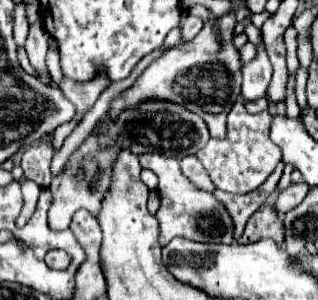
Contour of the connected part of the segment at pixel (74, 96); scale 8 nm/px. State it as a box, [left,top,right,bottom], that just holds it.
[60,69,110,123]

